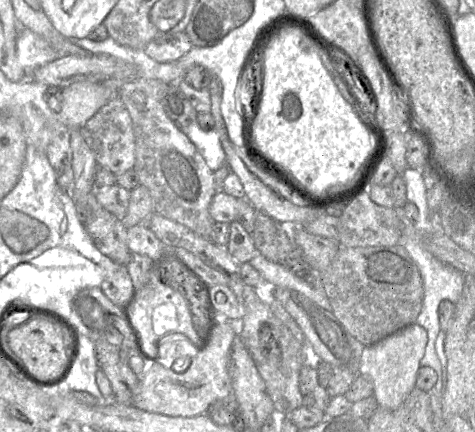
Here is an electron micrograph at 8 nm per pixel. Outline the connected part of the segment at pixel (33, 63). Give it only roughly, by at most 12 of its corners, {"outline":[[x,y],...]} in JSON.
{"outline":[[23,28],[17,59],[29,79],[35,68],[57,59],[40,35]]}

